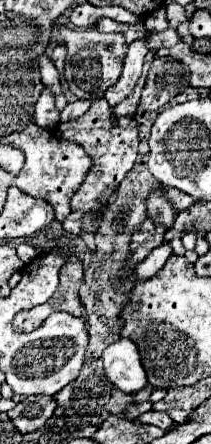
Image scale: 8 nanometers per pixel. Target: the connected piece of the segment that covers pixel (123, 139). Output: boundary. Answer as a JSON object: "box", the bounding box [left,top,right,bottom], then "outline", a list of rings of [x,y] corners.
{"box":[55,97,139,213],"outline":[[[101,97],[101,99],[95,99],[91,103],[89,111],[83,113],[81,117],[77,117],[73,121],[67,121],[67,123],[59,123],[55,127],[55,135],[59,139],[79,139],[81,145],[83,145],[83,149],[93,159],[93,167],[91,167],[87,179],[83,181],[81,189],[71,199],[71,209],[73,211],[89,213],[89,211],[97,211],[99,207],[103,207],[109,201],[111,193],[119,187],[121,179],[135,165],[137,145],[139,145],[139,127],[137,127],[137,121],[133,117],[119,117],[119,123],[113,125],[111,117],[113,117],[111,107]]]}

